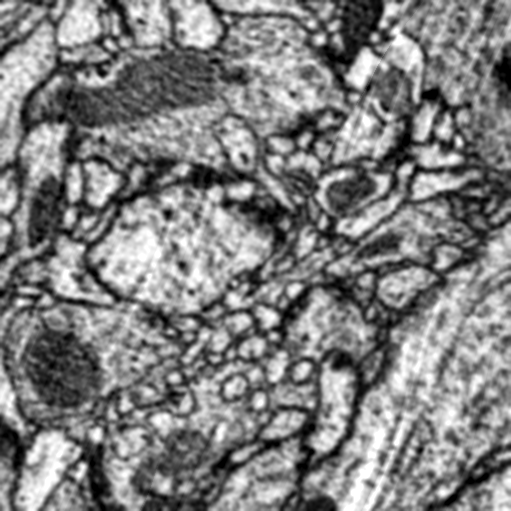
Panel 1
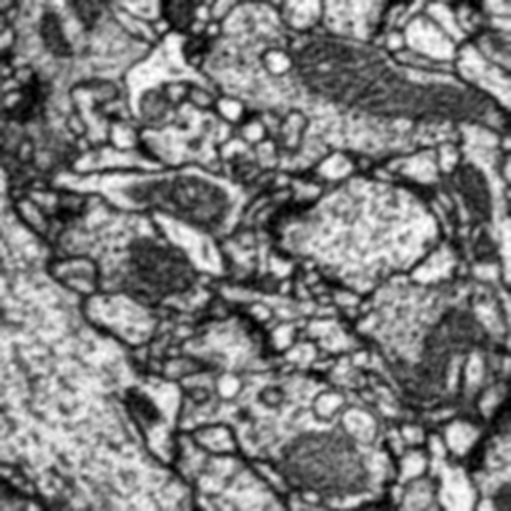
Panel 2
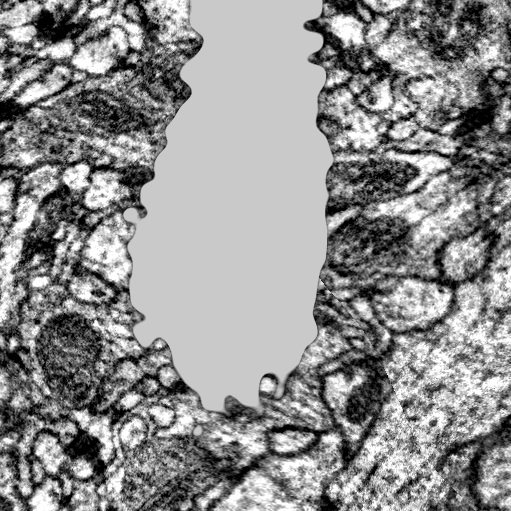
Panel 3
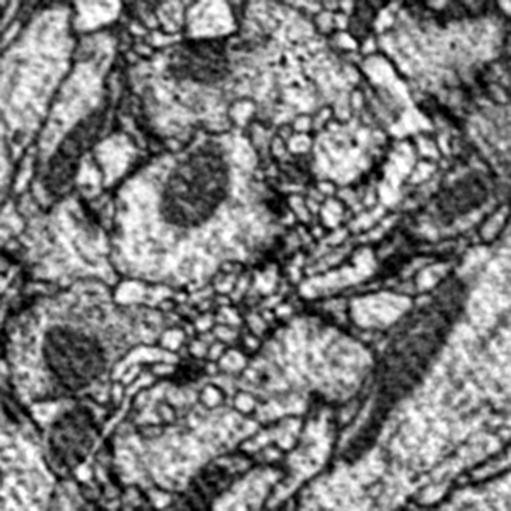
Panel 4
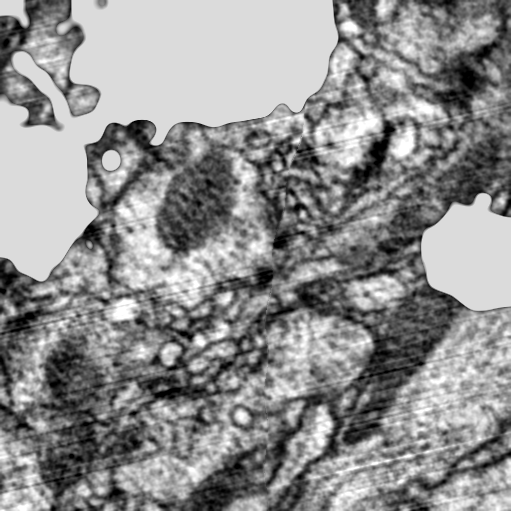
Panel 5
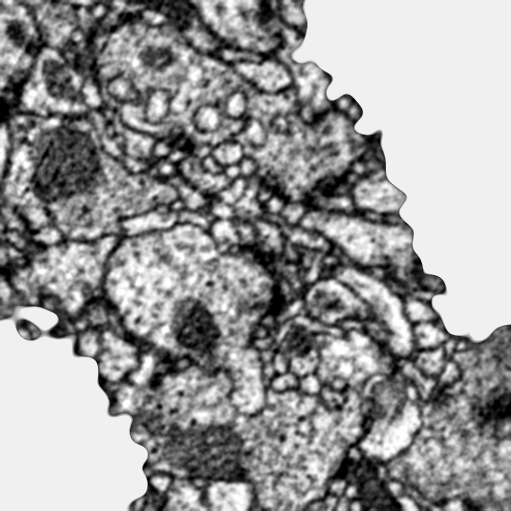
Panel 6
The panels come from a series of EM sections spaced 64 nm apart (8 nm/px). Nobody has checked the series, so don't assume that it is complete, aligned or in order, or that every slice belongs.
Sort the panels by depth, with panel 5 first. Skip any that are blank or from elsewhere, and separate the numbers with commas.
5, 4, 6, 1, 2, 3

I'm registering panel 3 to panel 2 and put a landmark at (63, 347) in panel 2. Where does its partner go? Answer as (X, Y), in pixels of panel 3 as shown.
(460, 344)

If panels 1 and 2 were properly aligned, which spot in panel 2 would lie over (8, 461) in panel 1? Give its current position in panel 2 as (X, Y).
(475, 462)

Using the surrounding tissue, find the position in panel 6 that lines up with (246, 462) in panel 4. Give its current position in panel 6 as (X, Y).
(234, 50)

